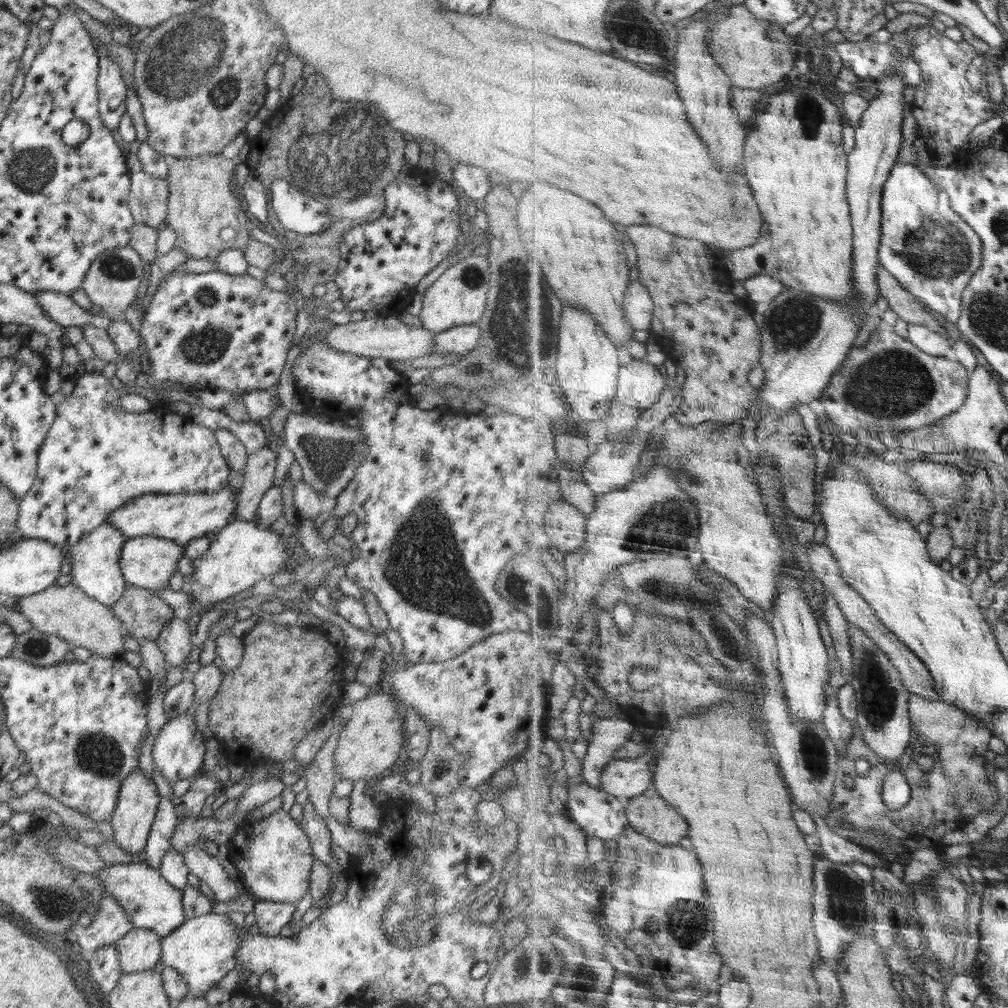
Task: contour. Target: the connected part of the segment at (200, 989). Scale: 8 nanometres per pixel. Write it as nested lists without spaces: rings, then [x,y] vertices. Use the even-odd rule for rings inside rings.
[[[221,908],[202,916],[186,919],[168,936],[161,939],[161,957],[166,967],[177,970],[186,980],[189,994],[203,997],[230,970],[238,967],[239,940],[233,924]]]

